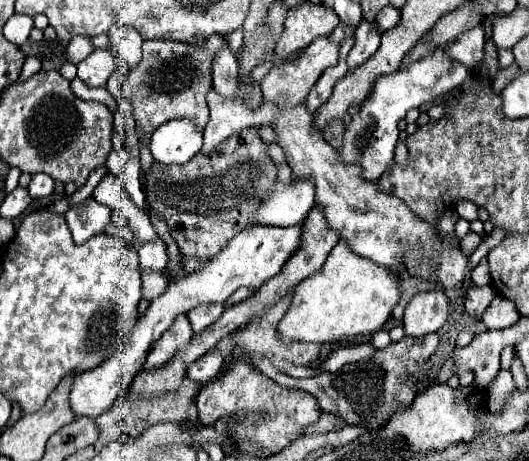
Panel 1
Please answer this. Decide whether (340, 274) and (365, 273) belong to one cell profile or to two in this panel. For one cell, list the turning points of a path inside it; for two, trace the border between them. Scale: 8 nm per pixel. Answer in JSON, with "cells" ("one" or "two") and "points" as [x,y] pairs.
{"cells":"one","points":[[352,277]]}

